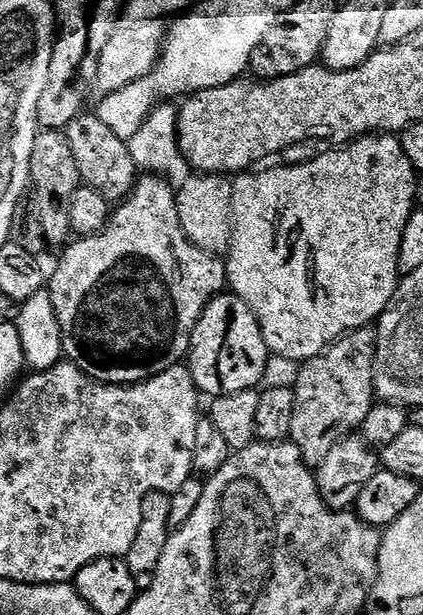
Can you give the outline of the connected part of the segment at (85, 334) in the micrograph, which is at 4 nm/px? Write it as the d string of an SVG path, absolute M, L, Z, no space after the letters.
M140 177L132 188L129 197L124 198L114 207L111 221L106 228L99 234L72 241L60 254L63 255L60 256L55 271L52 274L50 271L49 274L49 293L53 308L57 312L57 320L61 324L63 352L66 361L72 362L77 368L81 368L85 374L94 378L96 382L105 382L109 386L132 386L138 382L149 380L169 368L180 365L188 357L191 349L191 334L195 330L197 320L201 320L203 309L211 303L212 298L228 289L226 261L214 254L206 254L204 250L197 248L188 240L181 228L181 220L177 216L175 191L161 177Z

